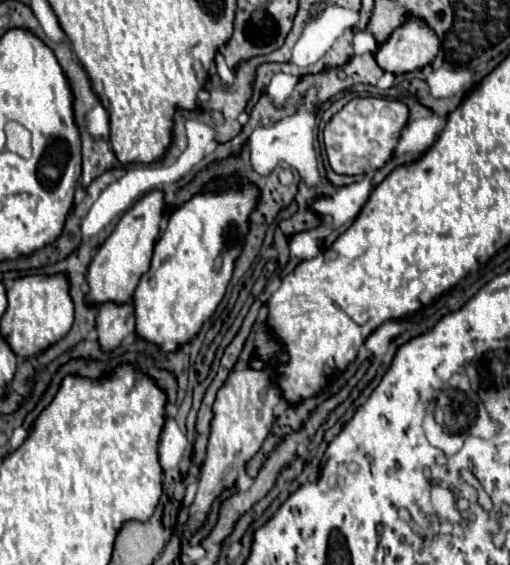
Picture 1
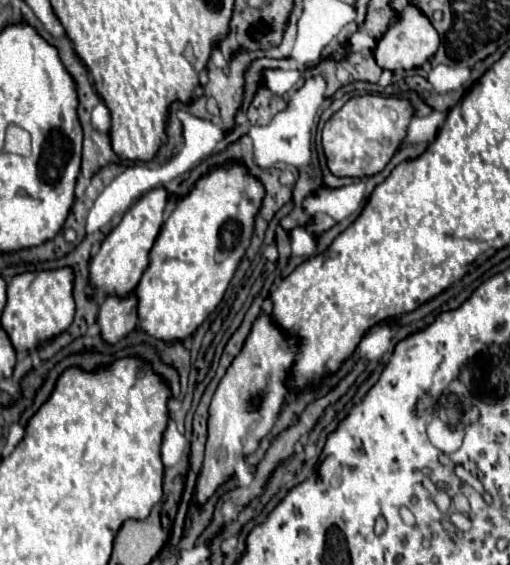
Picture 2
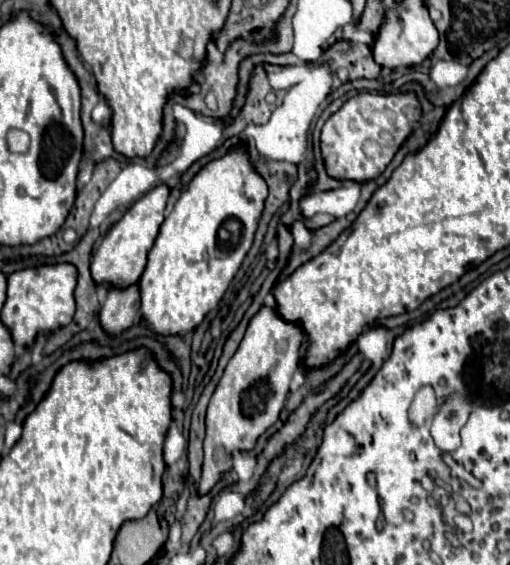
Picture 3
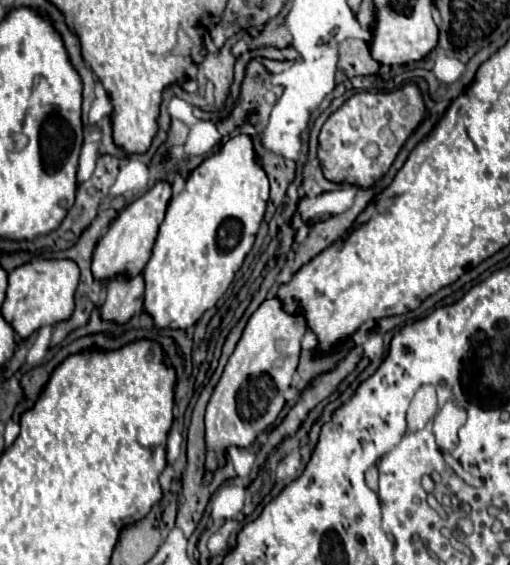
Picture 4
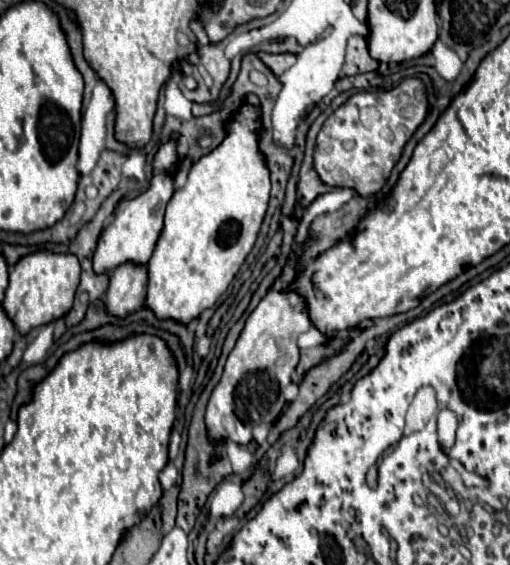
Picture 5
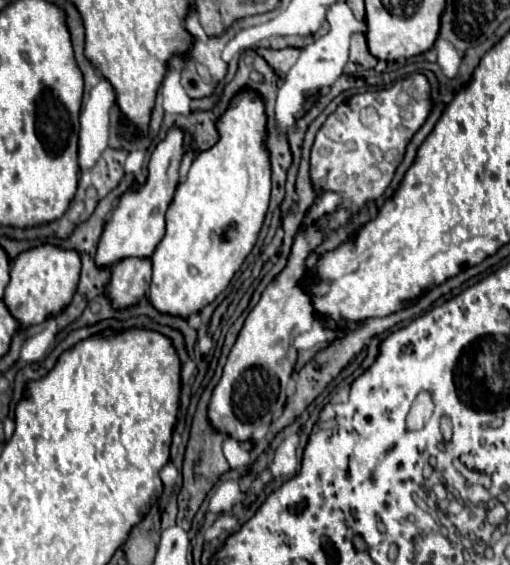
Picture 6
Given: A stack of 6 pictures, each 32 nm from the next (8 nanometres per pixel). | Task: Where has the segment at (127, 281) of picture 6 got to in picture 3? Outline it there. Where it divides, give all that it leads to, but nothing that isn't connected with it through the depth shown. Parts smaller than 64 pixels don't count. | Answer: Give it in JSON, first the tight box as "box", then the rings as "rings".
{"box":[98,286,140,336],"rings":[[[130,286],[126,290],[110,288],[108,296],[100,308],[98,320],[106,334],[120,336],[140,318],[140,292],[138,286]]]}

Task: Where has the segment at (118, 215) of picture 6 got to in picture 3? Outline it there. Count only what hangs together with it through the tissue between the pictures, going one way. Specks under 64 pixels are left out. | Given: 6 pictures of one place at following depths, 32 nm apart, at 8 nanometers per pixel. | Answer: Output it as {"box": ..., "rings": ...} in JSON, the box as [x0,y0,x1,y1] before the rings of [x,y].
{"box":[90,184,170,288],"rings":[[[160,184],[156,188],[152,188],[150,192],[146,192],[142,198],[138,198],[120,218],[120,222],[116,222],[110,232],[102,238],[96,254],[92,256],[92,264],[90,264],[90,274],[92,280],[100,286],[106,284],[108,288],[128,288],[132,284],[136,284],[146,268],[148,262],[148,252],[158,236],[160,224],[164,222],[164,208],[168,202],[170,190],[168,186]]]}

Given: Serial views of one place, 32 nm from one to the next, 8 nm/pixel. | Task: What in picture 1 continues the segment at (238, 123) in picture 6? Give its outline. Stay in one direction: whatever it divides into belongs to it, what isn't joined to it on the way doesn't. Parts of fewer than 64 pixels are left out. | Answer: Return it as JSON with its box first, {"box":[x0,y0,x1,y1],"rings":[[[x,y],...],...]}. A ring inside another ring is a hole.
{"box":[132,180,258,354],"rings":[[[216,180],[208,184],[208,194],[194,196],[168,218],[166,230],[154,248],[150,270],[140,278],[138,288],[132,296],[138,338],[146,340],[148,344],[154,344],[162,354],[170,354],[180,350],[182,344],[198,336],[202,324],[214,314],[214,310],[224,298],[226,286],[234,270],[234,260],[240,256],[244,236],[248,234],[248,216],[256,204],[258,204],[256,186],[248,184],[244,188],[238,188],[236,182]],[[214,186],[218,186],[220,192],[214,192]]]}

